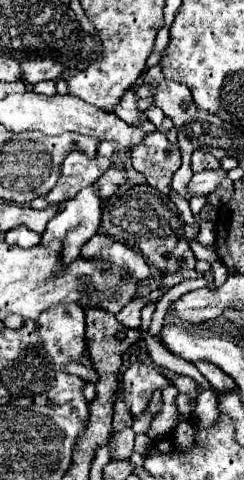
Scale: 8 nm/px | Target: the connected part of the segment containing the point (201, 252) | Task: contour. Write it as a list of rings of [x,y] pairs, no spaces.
[[[194,239],[194,241],[190,241],[190,247],[192,247],[192,251],[194,251],[194,255],[198,257],[198,259],[204,259],[204,261],[208,261],[208,263],[214,263],[218,257],[216,257],[216,251],[212,249],[212,247],[202,247],[202,245],[198,245],[198,241]]]

